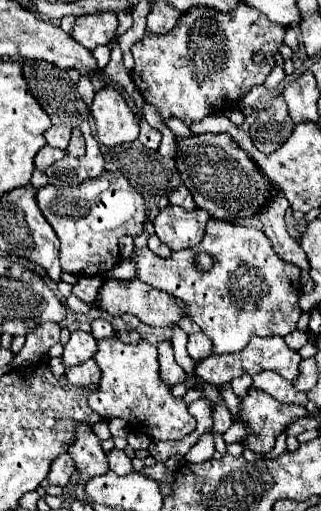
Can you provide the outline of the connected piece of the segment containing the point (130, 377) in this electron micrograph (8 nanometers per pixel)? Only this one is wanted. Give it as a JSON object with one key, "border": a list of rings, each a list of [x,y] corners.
{"border":[[[100,339],[98,353],[92,357],[100,371],[102,379],[94,393],[90,393],[90,407],[104,419],[122,417],[126,419],[136,433],[144,433],[154,441],[182,439],[196,429],[196,419],[188,413],[188,407],[182,399],[170,393],[170,387],[158,377],[158,353],[156,347],[138,341],[122,343],[120,339]]]}

